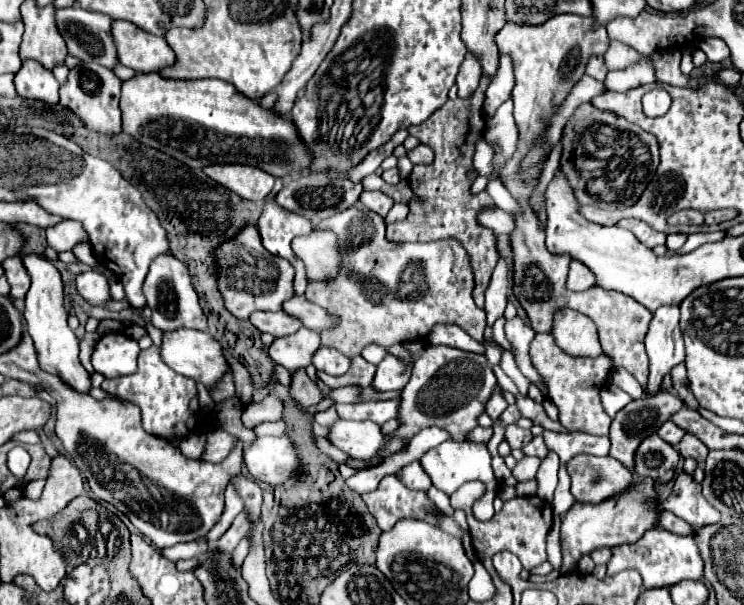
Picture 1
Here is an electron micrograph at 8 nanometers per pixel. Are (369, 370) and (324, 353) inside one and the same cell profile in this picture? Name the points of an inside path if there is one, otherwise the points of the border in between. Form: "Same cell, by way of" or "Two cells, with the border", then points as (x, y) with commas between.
Two cells, with the border (318, 372), (325, 372), (327, 373), (327, 375), (332, 376), (344, 375), (345, 373), (348, 373), (348, 370), (352, 365), (352, 360)

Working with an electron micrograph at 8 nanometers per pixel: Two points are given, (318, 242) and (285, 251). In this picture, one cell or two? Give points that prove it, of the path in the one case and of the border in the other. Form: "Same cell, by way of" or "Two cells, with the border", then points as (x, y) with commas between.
Two cells, with the border (308, 280), (304, 263), (295, 255), (292, 242), (294, 238), (310, 235), (314, 232)

